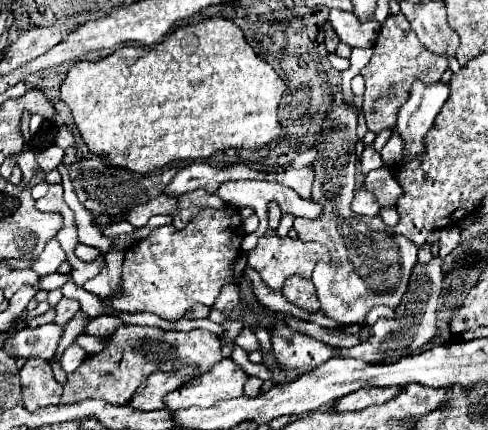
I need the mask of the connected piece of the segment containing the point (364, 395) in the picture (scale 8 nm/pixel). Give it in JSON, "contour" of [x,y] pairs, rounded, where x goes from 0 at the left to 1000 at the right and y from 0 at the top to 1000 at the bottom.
{"contour":[[[773,900],[773,905],[736,905],[732,914],[715,914],[707,923],[699,923],[686,942],[686,956],[707,960],[707,956],[740,956],[748,947],[760,942],[781,942],[801,933],[805,923],[814,923],[822,905],[805,905],[805,900]]]}

